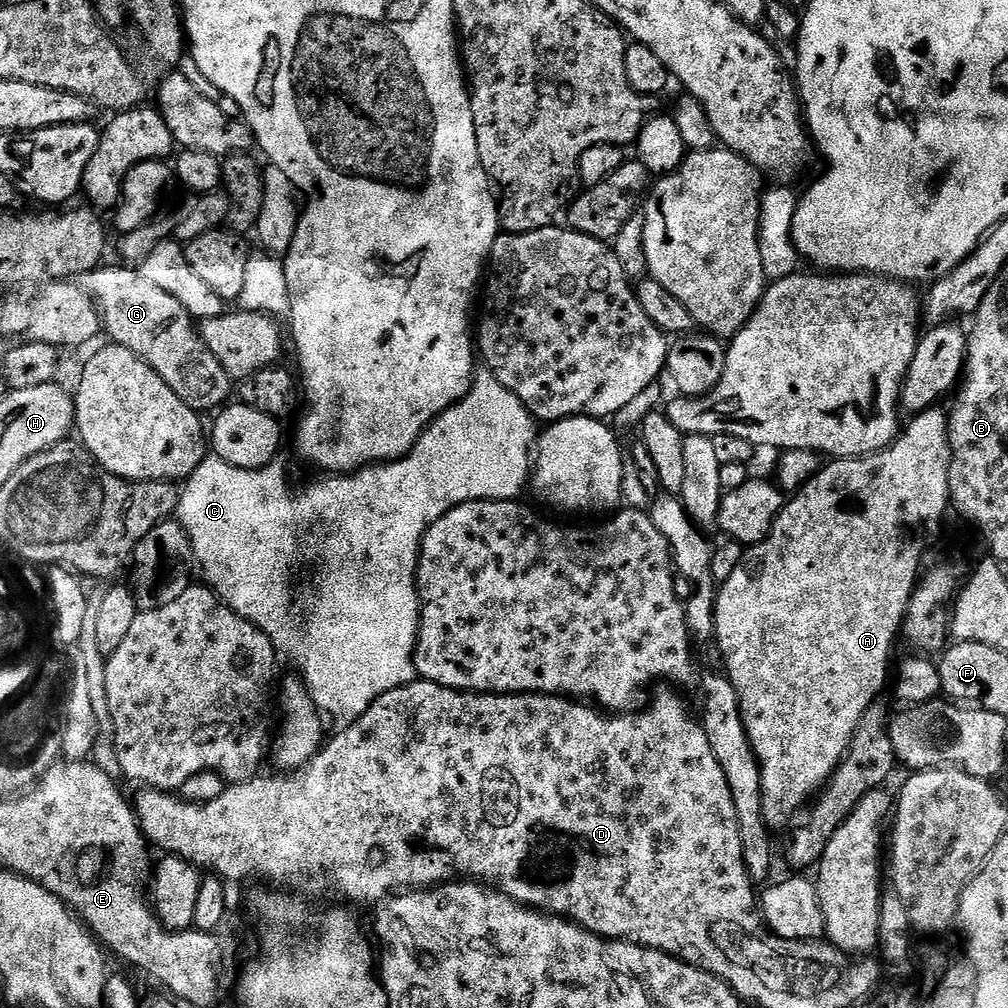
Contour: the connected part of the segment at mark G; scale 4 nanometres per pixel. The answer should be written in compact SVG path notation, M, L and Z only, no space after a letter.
M101 266L86 276L86 287L98 301L98 315L103 331L108 331L107 339L141 356L168 383L170 390L198 414L227 405L234 387L232 375L208 349L186 306L146 278L139 267L124 267L128 268Z

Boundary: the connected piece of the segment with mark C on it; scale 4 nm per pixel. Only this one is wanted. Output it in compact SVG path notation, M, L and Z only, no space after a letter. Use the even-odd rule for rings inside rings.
M487 370L477 371L476 376L472 379L472 389L466 394L466 398L462 398L454 406L450 406L443 414L436 417L432 421L432 425L426 429L424 433L418 438L418 442L413 446L411 450L408 451L407 456L403 456L400 460L390 460L383 464L373 464L371 466L365 466L355 472L350 472L347 474L324 474L321 475L321 480L316 480L313 484L308 484L305 488L291 488L288 485L288 472L284 469L282 461L275 460L268 464L264 468L234 468L231 464L228 464L224 460L219 458L205 458L205 460L192 471L191 476L188 477L186 483L183 485L182 491L180 493L180 507L178 509L178 522L187 530L188 536L191 538L192 544L192 555L195 565L198 569L198 574L203 578L201 580L207 587L215 590L222 597L225 604L229 608L233 608L238 615L245 616L255 628L261 628L265 634L270 638L270 642L277 650L277 653L281 657L284 656L297 668L299 675L302 677L308 692L312 696L312 703L320 709L321 713L333 716L337 720L337 725L347 726L353 724L356 719L362 714L366 714L366 710L370 710L370 706L379 696L386 694L390 690L394 690L398 686L403 684L409 684L410 681L417 679L416 674L416 641L420 639L420 594L418 591L418 569L420 566L420 541L423 540L426 530L434 522L438 522L438 518L442 518L447 514L451 508L456 508L460 504L466 503L468 500L515 500L517 498L523 497L523 492L525 488L529 487L530 477L532 475L532 470L534 467L534 449L536 446L536 441L538 439L538 424L534 419L531 412L528 411L528 407L525 404L521 404L520 400L517 398L513 392L506 390L506 386L502 386L502 382L498 382L498 378L494 378L494 374ZM304 608L312 608L304 616Z

